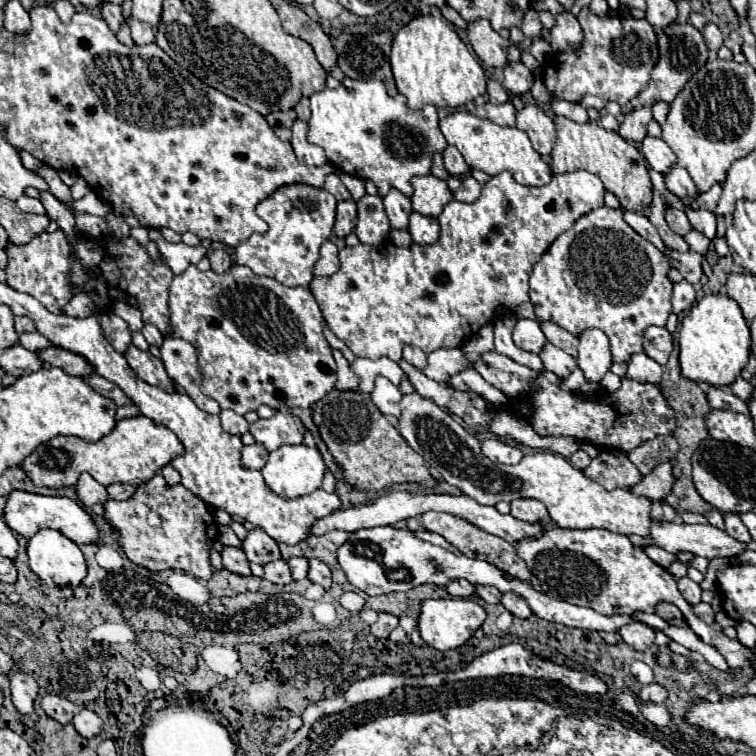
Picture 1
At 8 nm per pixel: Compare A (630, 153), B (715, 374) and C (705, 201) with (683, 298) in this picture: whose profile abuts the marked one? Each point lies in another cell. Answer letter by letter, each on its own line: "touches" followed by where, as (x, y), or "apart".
A: apart
B: touches (688, 310)
C: apart

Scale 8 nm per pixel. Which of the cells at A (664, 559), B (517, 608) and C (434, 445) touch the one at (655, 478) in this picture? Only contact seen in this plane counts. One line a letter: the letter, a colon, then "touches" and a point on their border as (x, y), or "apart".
A: apart
B: apart
C: touches (640, 496)

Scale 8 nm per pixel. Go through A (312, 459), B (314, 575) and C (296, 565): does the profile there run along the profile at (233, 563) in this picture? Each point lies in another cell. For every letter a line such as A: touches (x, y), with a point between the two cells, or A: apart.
A: apart
B: apart
C: apart

